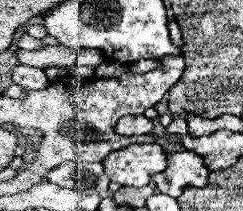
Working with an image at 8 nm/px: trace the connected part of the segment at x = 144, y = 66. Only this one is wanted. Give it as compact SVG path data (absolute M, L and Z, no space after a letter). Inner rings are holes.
M139 60L129 65L129 70L135 74L143 74L149 72L149 70L155 70L159 68L161 64L157 64L155 60Z

